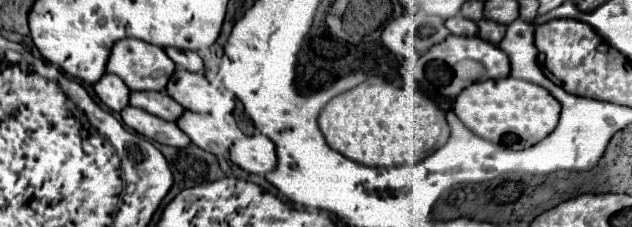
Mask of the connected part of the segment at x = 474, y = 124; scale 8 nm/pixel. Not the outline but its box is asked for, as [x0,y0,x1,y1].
[453,76,561,150]

